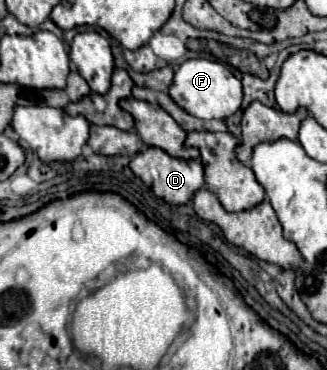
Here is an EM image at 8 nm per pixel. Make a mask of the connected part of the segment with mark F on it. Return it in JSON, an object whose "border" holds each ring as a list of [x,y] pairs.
{"border":[[[188,59],[174,73],[174,83],[168,89],[168,95],[174,99],[174,103],[198,119],[226,119],[240,109],[242,83],[224,63],[210,59]]]}

